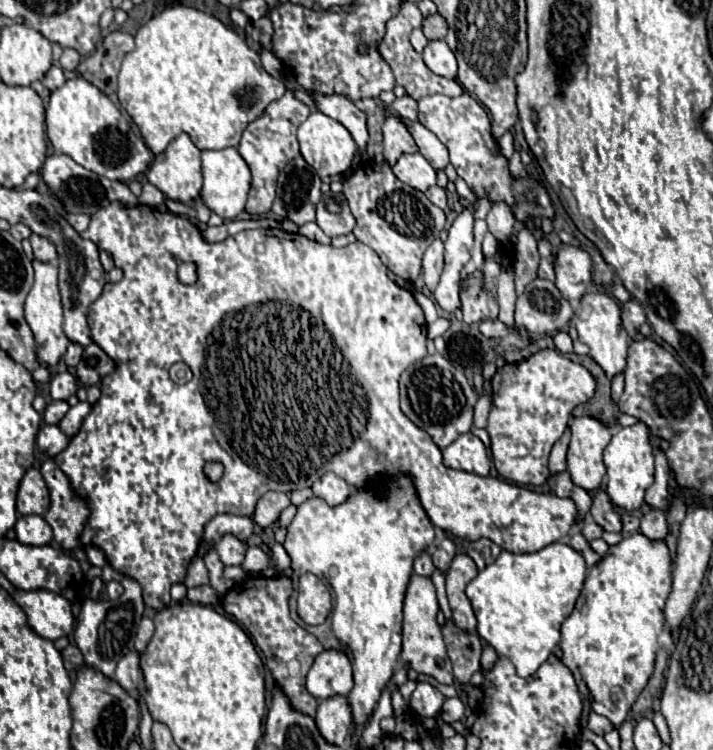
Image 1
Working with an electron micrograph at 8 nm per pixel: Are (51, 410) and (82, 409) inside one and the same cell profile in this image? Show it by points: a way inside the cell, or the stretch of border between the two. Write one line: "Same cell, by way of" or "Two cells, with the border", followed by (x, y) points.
Two cells, with the border (58, 426), (60, 424), (60, 421), (62, 421), (62, 419), (68, 414), (68, 411), (71, 407)

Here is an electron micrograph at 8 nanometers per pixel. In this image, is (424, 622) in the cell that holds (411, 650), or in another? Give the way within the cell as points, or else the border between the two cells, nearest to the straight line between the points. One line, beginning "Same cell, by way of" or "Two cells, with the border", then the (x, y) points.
Same cell, by way of (414, 634)

